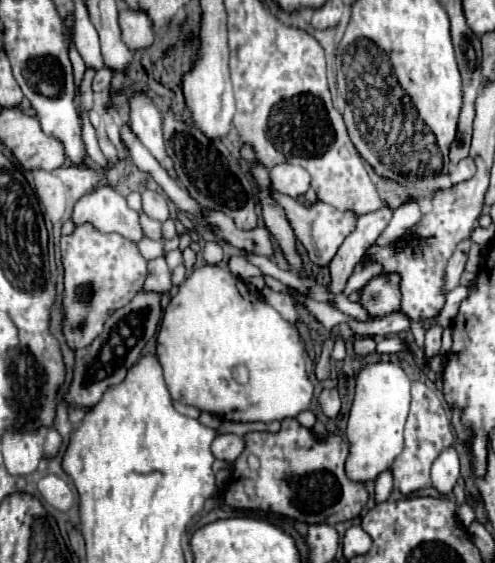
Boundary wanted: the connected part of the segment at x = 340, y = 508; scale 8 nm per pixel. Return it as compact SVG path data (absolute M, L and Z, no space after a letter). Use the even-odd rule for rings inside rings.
M285 418L281 422L281 432L249 432L245 440L245 454L233 462L231 480L225 490L225 502L229 506L273 512L307 524L327 522L331 526L357 518L367 506L369 492L365 484L353 482L345 474L349 444L339 436L329 434L325 440L319 440L295 418ZM251 454L261 462L257 470L251 470L247 464Z

